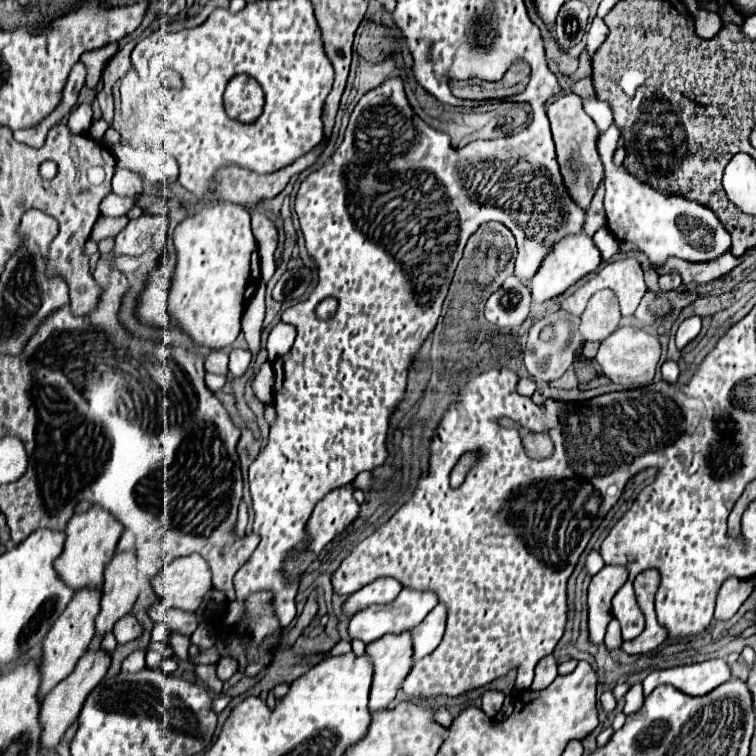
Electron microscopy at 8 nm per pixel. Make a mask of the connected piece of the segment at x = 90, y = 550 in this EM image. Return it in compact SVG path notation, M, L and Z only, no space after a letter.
M92 505L86 513L74 513L72 519L66 525L66 545L62 555L56 559L56 571L60 575L60 579L70 585L74 591L82 589L82 587L96 587L100 589L100 585L104 583L104 567L110 563L118 539L122 535L122 523L108 513L106 509Z

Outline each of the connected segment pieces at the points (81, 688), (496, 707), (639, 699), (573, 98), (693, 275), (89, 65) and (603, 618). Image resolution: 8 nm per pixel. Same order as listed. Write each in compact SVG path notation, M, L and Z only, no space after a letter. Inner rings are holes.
M98 649L98 651L86 651L86 653L80 657L76 669L74 669L66 679L60 681L60 683L42 699L42 709L40 709L40 717L42 717L40 721L42 721L42 727L44 727L44 731L42 731L42 749L46 749L46 747L56 747L56 745L58 745L58 741L60 741L60 737L64 735L64 731L68 729L68 725L78 719L78 713L80 713L80 709L82 709L82 703L84 703L86 695L102 681L102 677L106 675L108 667L110 667L110 653L106 653L106 651L102 651L102 649Z
M486 691L482 697L482 711L488 717L494 717L500 711L502 701L504 701L504 695L500 691Z
M634 683L630 687L630 691L626 693L626 705L624 705L624 715L632 715L636 713L644 703L644 695L642 695L642 685L640 683Z
M568 93L564 97L554 99L548 105L546 115L550 119L552 137L554 137L554 145L556 145L556 159L558 159L560 171L562 171L564 187L566 187L568 195L574 199L574 203L578 203L578 207L582 207L586 211L596 189L598 189L598 185L600 185L600 181L604 179L604 167L602 167L600 155L596 151L598 127L584 113L582 97L578 97L576 93Z
M724 253L722 257L718 257L712 263L688 263L676 257L668 257L666 262L656 269L658 275L669 273L680 273L684 283L708 283L714 279L720 279L724 275L728 275L734 267L738 267L742 263L740 257L734 257L732 253Z
M110 43L102 49L96 49L96 51L90 51L90 53L84 53L82 55L82 63L86 63L86 87L88 89L96 89L102 73L104 73L104 67L108 65L108 61L118 53L118 43Z
M620 565L604 567L590 581L590 587L588 587L588 627L590 627L590 641L594 645L600 645L604 641L606 627L613 618L612 595L622 587L624 581L626 581L626 571Z

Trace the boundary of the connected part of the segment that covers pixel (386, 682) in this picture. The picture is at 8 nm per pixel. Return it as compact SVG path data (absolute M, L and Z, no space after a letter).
M410 631L402 635L386 635L366 647L366 653L374 661L374 683L370 691L370 711L382 711L386 705L396 697L396 691L402 687L402 679L410 673L410 667L414 665L412 661L412 651L410 651Z

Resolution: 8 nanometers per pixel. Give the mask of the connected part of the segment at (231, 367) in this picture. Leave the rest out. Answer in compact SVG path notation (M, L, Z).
M232 349L232 353L230 353L230 363L228 363L228 371L230 371L230 375L242 375L242 373L248 369L250 359L252 359L250 351Z

